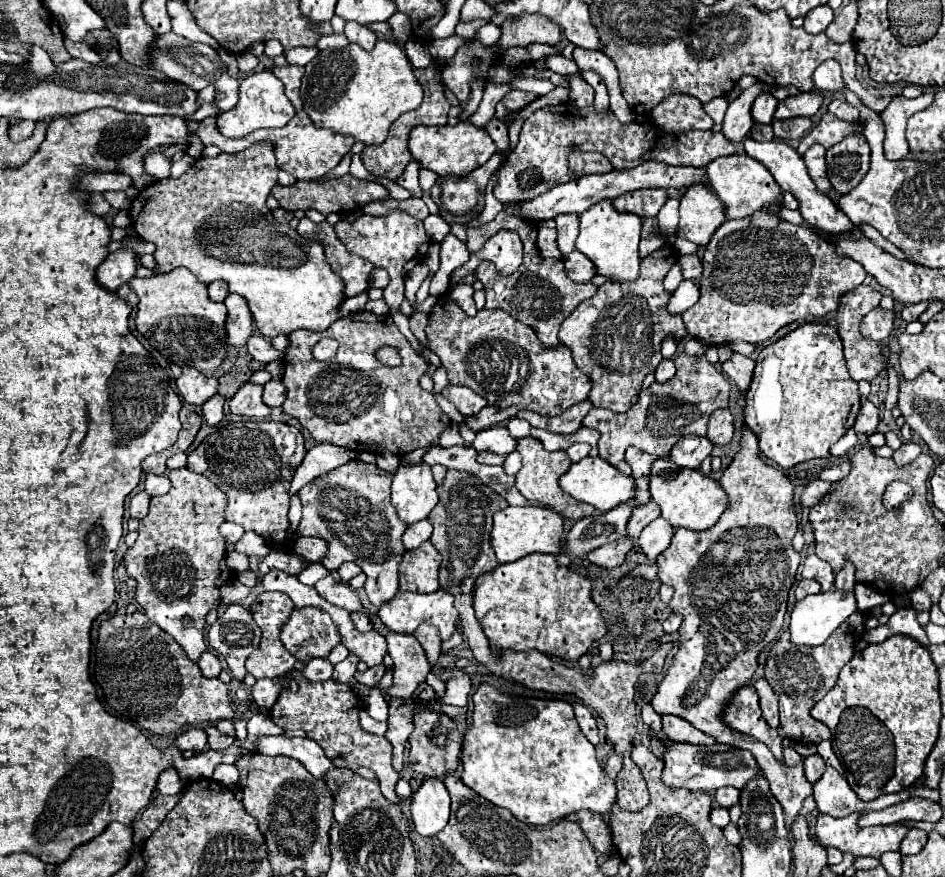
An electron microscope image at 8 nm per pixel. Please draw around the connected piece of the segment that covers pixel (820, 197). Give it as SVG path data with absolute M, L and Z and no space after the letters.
M747 138L745 140L745 152L751 158L759 160L763 166L767 166L767 170L773 174L775 182L781 186L783 192L791 192L797 198L799 212L803 214L807 226L811 226L813 230L821 230L823 234L829 234L829 236L847 236L847 234L851 234L851 232L857 230L857 226L845 216L845 212L841 212L837 208L837 204L827 194L817 192L813 180L807 174L807 168L805 168L803 158L789 144L777 142L777 140L771 140L771 142L755 142L753 138Z

